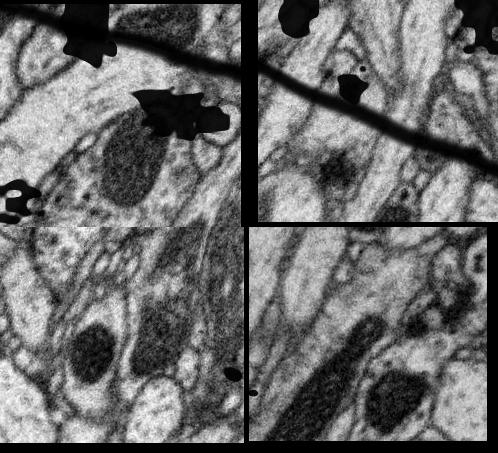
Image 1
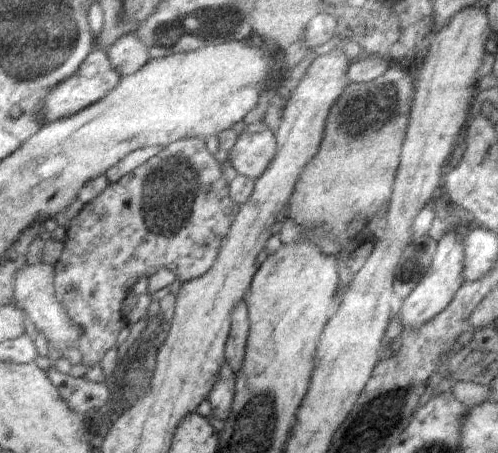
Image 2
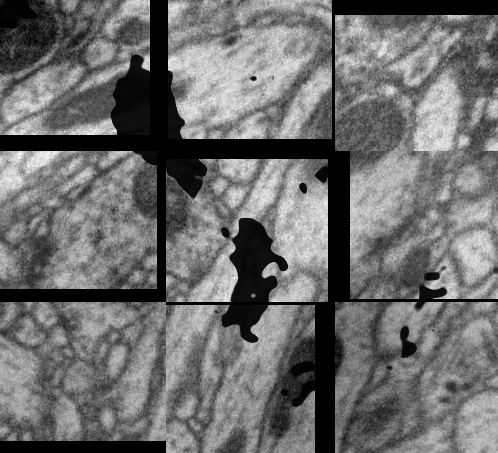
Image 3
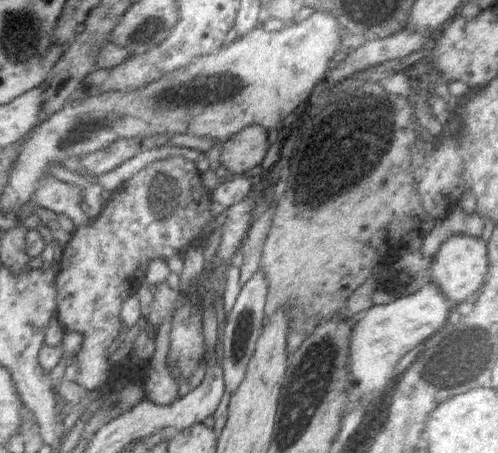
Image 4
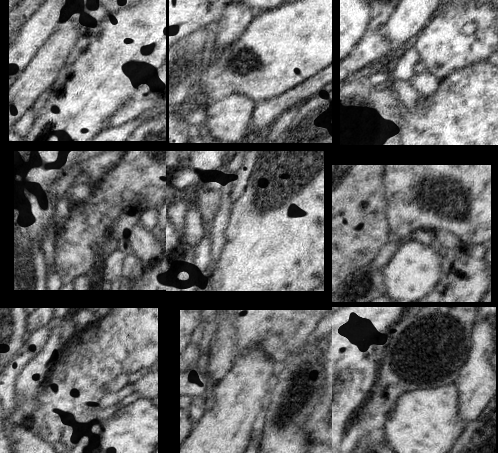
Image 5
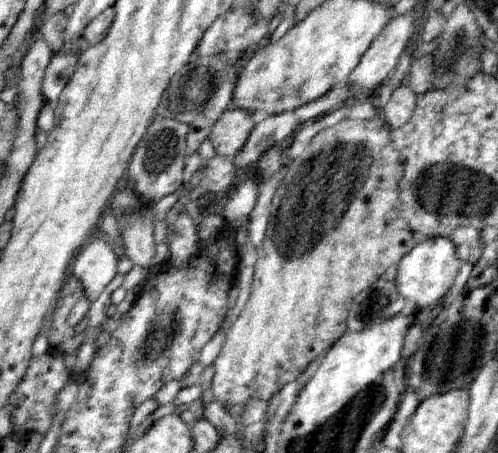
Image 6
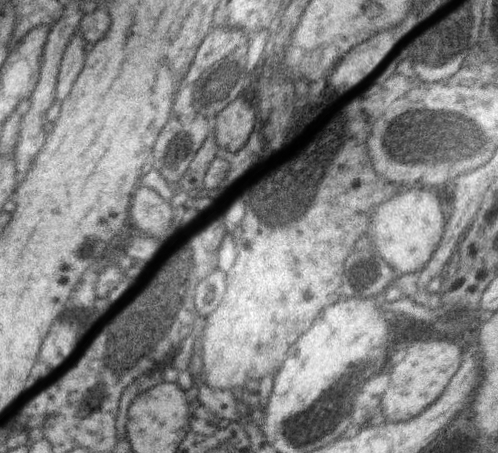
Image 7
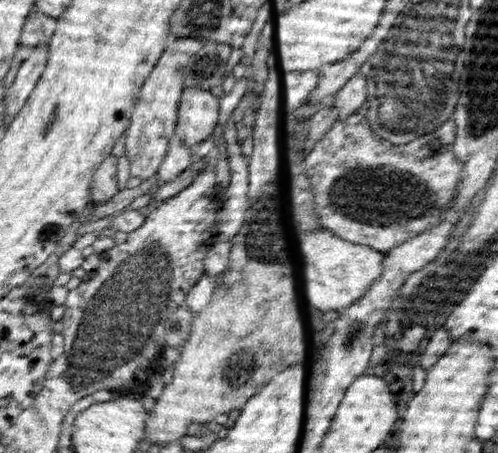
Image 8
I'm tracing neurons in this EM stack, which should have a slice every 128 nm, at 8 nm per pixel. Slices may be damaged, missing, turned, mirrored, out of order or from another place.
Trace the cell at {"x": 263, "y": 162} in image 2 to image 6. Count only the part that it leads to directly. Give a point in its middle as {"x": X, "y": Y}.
{"x": 232, "y": 132}

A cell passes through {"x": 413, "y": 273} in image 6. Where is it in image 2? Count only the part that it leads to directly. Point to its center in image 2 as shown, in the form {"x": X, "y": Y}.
{"x": 482, "y": 248}

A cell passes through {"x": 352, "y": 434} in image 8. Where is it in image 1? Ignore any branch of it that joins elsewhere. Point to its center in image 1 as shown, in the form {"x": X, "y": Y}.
{"x": 473, "y": 403}

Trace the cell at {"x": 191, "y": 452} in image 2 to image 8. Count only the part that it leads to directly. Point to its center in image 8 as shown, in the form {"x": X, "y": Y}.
{"x": 104, "y": 441}

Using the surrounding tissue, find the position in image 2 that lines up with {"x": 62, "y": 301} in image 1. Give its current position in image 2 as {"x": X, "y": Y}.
{"x": 97, "y": 336}

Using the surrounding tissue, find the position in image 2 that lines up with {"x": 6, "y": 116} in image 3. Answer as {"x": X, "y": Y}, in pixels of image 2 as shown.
{"x": 18, "y": 129}

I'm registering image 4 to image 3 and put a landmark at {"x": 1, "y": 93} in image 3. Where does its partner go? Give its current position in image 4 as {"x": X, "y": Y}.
{"x": 15, "y": 102}

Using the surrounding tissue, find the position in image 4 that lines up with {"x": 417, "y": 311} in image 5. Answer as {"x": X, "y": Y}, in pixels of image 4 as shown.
{"x": 451, "y": 321}

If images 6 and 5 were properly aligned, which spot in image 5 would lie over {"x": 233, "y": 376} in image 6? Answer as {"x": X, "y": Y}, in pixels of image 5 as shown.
{"x": 221, "y": 360}

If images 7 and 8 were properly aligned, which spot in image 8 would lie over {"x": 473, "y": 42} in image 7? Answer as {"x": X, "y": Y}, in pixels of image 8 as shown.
{"x": 450, "y": 90}

